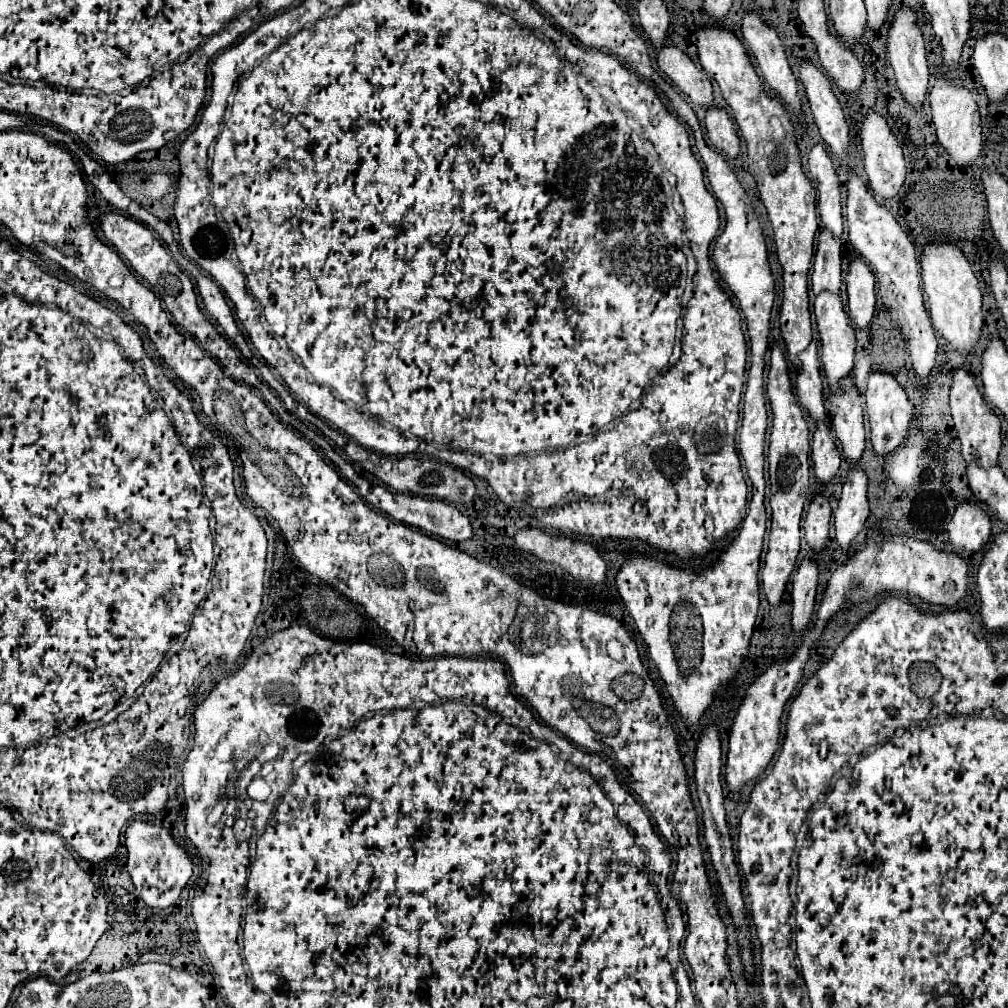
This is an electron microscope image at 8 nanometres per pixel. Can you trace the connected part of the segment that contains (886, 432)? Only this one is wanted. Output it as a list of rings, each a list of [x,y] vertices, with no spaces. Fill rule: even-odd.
[[[872,373],[866,387],[866,409],[868,409],[868,423],[870,423],[870,441],[876,451],[876,455],[888,455],[892,453],[904,439],[908,437],[910,421],[912,421],[912,405],[908,403],[908,397],[900,383],[888,375],[888,373]]]

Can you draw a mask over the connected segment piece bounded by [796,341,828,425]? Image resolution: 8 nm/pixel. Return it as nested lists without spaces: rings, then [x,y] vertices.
[[[816,343],[802,351],[798,355],[802,363],[802,371],[796,381],[796,395],[798,403],[810,413],[810,419],[818,425],[826,421],[826,409],[824,409],[824,397],[822,397],[822,377],[820,377],[820,363],[816,353]]]

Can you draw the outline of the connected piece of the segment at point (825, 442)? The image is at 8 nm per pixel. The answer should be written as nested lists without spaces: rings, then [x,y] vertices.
[[[826,423],[818,425],[812,439],[812,465],[820,485],[828,485],[836,477],[840,463],[842,459],[834,439],[828,433],[828,425]]]

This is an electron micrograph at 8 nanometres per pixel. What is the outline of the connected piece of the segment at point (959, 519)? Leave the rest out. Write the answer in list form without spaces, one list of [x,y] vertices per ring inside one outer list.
[[[962,503],[956,507],[956,513],[948,525],[950,545],[956,553],[974,555],[990,539],[990,517],[986,509],[974,503]]]

